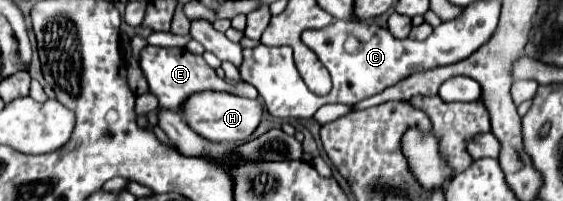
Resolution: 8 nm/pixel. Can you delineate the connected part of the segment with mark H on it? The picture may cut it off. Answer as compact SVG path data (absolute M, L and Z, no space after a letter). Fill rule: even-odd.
M205 91L205 95L195 95L185 103L181 109L181 115L193 131L199 135L205 135L205 139L213 141L227 141L227 143L243 143L251 137L251 133L259 127L263 117L263 105L257 99L245 99L235 97L229 93L217 93L217 91Z

